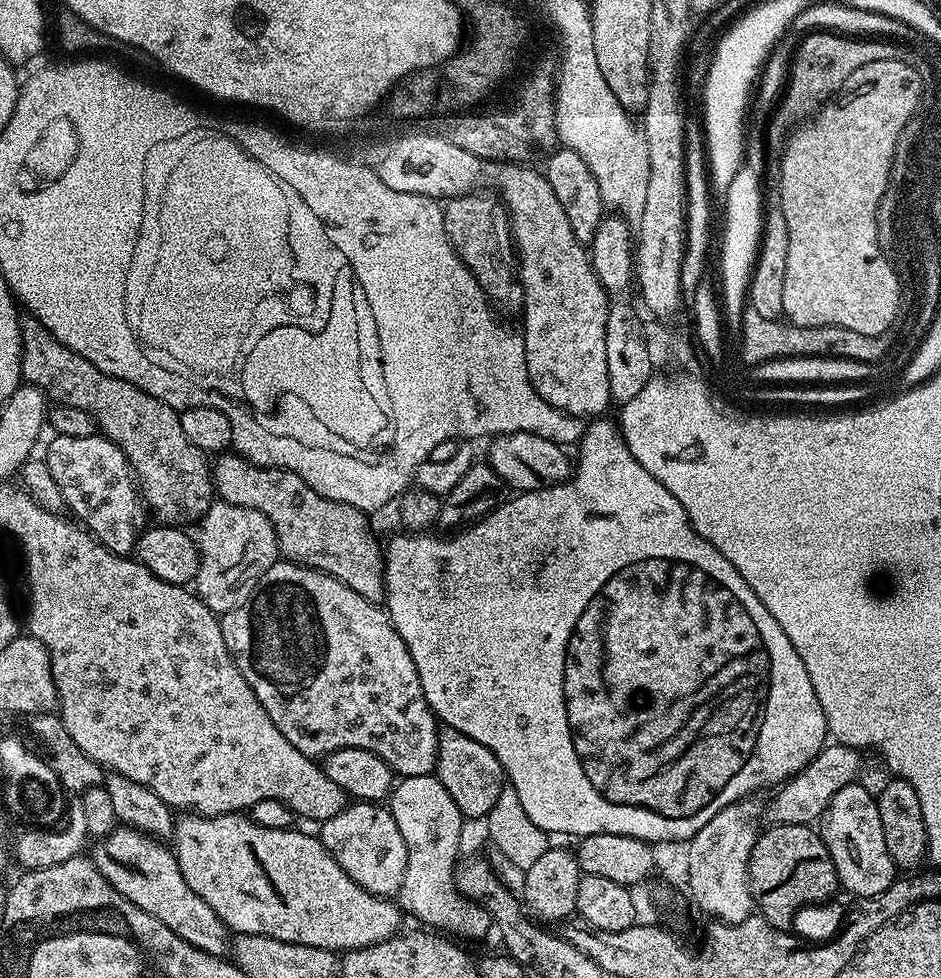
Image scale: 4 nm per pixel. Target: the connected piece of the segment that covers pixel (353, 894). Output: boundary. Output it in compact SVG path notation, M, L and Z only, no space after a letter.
M230 812L227 816L184 814L181 817L176 820L174 851L178 866L182 870L182 878L186 878L186 886L190 886L190 890L194 890L194 894L198 894L198 898L202 898L202 902L206 902L206 906L210 906L210 910L214 910L214 914L218 914L218 918L223 922L224 927L233 933L241 936L278 938L282 942L294 942L302 946L318 946L330 953L340 954L350 952L353 948L365 948L370 944L388 940L401 931L401 909L391 899L370 894L366 890L362 890L362 886L354 883L346 874L346 870L342 870L342 866L338 866L338 862L334 862L334 858L324 848L324 843L320 840L319 835L312 833L311 836L308 832L295 832L296 828L292 826L282 829L268 829L266 826L256 825L248 814L241 814L240 812Z

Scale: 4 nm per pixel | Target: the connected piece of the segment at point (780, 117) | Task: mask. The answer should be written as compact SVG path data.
M813 30L795 45L792 63L788 70L788 87L780 97L768 122L766 144L769 149L781 147L790 129L815 116L829 100L843 89L846 78L854 74L866 62L883 60L908 60L909 45L904 42L889 42L884 38L857 38L851 34Z

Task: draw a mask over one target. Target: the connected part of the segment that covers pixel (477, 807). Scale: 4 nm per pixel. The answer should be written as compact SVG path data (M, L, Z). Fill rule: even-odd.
M447 726L441 727L436 737L434 776L439 787L450 794L457 813L461 817L469 816L472 820L479 816L480 819L487 817L494 802L498 802L500 791L506 786L504 767L500 765L496 753L482 746L482 742L474 742L474 738Z

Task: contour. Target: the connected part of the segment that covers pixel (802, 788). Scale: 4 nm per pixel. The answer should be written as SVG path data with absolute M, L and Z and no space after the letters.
M829 743L799 774L779 785L776 797L762 808L762 820L765 825L806 824L815 825L823 816L830 798L842 790L842 786L857 783L860 772L861 753L845 744Z

